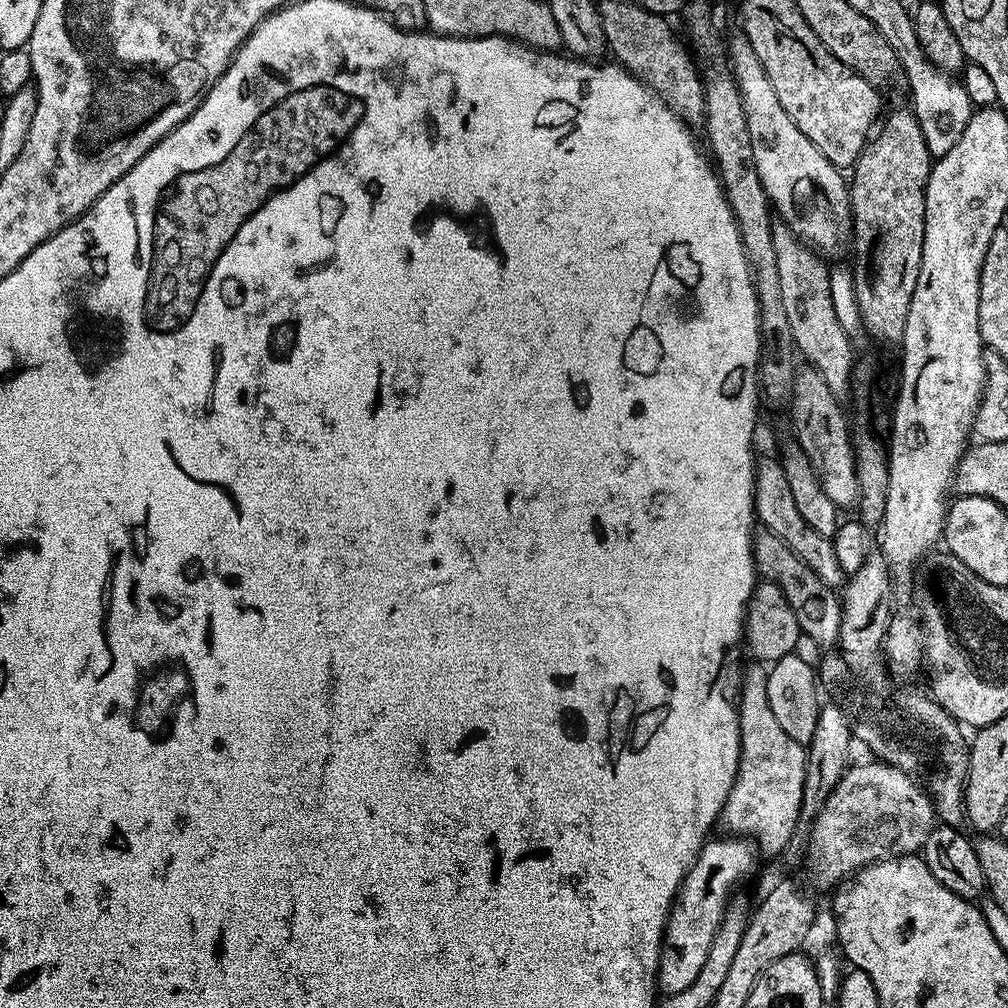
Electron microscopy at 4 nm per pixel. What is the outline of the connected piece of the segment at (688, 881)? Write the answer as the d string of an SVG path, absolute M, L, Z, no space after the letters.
M731 834L725 840L709 838L700 848L694 866L680 883L676 903L668 913L668 925L664 927L664 942L660 946L660 965L656 971L656 983L664 996L673 996L686 990L698 978L706 954L710 954L710 942L718 934L718 926L724 921L724 909L740 884L756 868L758 849L751 839Z

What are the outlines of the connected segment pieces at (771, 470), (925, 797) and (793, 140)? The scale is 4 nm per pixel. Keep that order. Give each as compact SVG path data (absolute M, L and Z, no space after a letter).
M779 459L764 460L761 464L759 461L755 465L752 502L759 527L782 538L782 542L786 542L786 546L790 546L790 550L794 550L794 554L798 554L798 558L802 558L802 562L806 562L806 566L810 566L810 570L814 570L814 574L818 574L818 578L826 582L826 586L839 589L845 583L846 573L842 566L838 566L831 539L818 534L818 530L813 530L807 524L806 518L802 518L798 506L794 503L794 494L790 494L790 482L786 482L784 467L780 465Z
M871 762L845 768L842 778L834 786L830 798L810 825L812 833L806 840L806 860L812 880L820 888L835 889L845 878L851 877L868 864L889 860L891 856L911 856L923 849L930 830L938 823L932 797L923 787L915 784L913 777L893 764Z
M736 34L732 40L730 72L740 92L750 142L753 144L754 163L771 211L813 252L819 252L825 258L838 255L847 244L849 247L852 240L852 193L845 173L832 164L830 158L826 158L826 154L822 154L822 150L818 150L818 146L814 146L814 142L810 142L810 138L806 138L806 134L794 126L790 114L782 110L782 102L778 102L778 94L774 94L774 86L770 86L770 78L766 78L766 72L758 62L758 54L754 54L750 42L742 34Z

